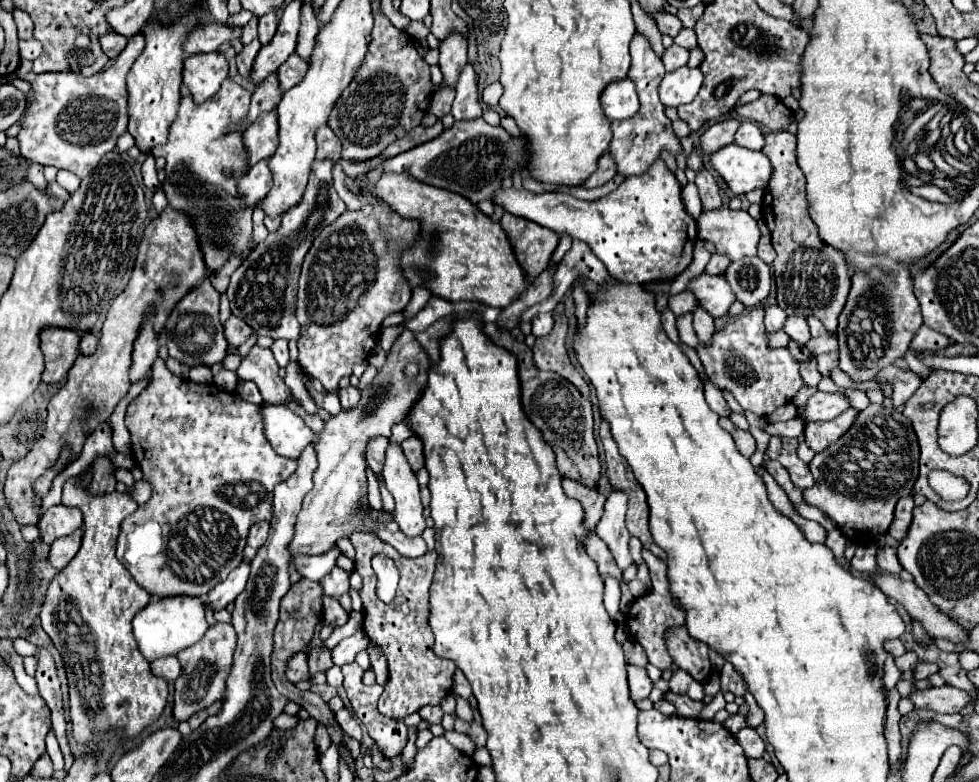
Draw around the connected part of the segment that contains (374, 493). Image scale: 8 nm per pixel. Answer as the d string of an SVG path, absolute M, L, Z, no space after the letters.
M367 467L367 479L369 479L369 503L371 503L371 507L375 507L375 511L385 511L383 501L381 501L381 493L379 493L379 483L377 483L375 475L371 475L369 467Z

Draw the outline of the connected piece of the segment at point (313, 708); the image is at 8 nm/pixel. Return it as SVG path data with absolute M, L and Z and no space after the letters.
M299 579L297 583L293 583L291 591L285 595L285 599L281 601L281 615L279 615L279 623L275 627L275 635L273 635L273 653L271 653L271 679L275 683L275 687L281 691L281 695L285 695L287 699L295 701L297 705L301 705L311 717L315 717L319 723L331 723L333 713L327 707L327 703L321 697L303 697L303 691L299 691L293 683L289 683L285 679L285 667L287 661L299 653L305 651L307 645L311 643L317 623L323 617L323 589L319 583L311 581L311 579Z

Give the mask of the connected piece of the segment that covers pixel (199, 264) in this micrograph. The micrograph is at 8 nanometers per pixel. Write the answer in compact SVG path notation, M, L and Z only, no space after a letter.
M167 205L161 215L157 219L153 219L145 231L143 237L139 241L139 249L137 249L137 259L135 259L135 267L131 273L131 279L127 283L127 287L123 289L123 293L111 303L111 309L107 313L107 319L103 323L101 329L101 339L99 339L99 347L97 353L91 357L79 355L75 365L69 371L69 379L67 383L57 391L57 395L49 401L49 415L47 415L47 429L43 433L43 437L35 443L35 447L29 451L27 457L19 459L17 463L11 465L9 473L7 473L7 481L5 481L5 501L9 505L9 509L13 511L13 517L19 525L37 525L39 517L41 517L41 503L37 501L37 495L33 491L33 483L45 473L49 471L59 459L61 451L65 445L71 445L71 455L81 455L83 443L87 439L87 435L91 433L100 423L110 418L117 405L129 391L131 381L129 381L129 367L131 367L131 353L133 353L133 343L139 337L141 329L149 323L149 315L153 315L153 327L155 333L161 333L165 327L165 319L171 313L171 309L175 307L175 303L189 291L193 289L199 281L203 281L207 277L207 267L203 261L203 253L199 249L199 237L195 227L191 225L193 219L189 215L185 215L183 211L173 209L171 205Z

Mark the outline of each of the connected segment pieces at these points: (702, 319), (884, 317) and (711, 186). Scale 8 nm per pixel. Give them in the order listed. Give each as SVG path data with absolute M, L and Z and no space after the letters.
M697 307L693 313L693 327L695 327L695 333L697 333L701 345L711 345L711 337L715 333L715 323L701 307Z
M899 267L895 275L883 275L883 271L863 275L853 271L851 293L839 315L837 327L839 369L857 383L873 381L881 369L907 353L909 343L921 325L919 301L913 293L907 267Z
M705 167L699 169L699 173L695 177L695 183L699 187L699 195L701 195L701 201L703 201L703 209L721 207L721 195L719 195L717 181L715 181L715 177Z

